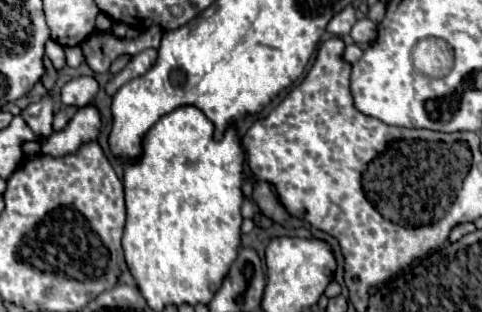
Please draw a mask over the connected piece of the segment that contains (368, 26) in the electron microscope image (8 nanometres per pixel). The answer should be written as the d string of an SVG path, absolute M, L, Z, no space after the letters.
M359 19L355 25L353 25L353 31L351 31L351 37L353 41L359 45L359 43L371 43L375 37L377 37L377 25L371 21L371 19Z

